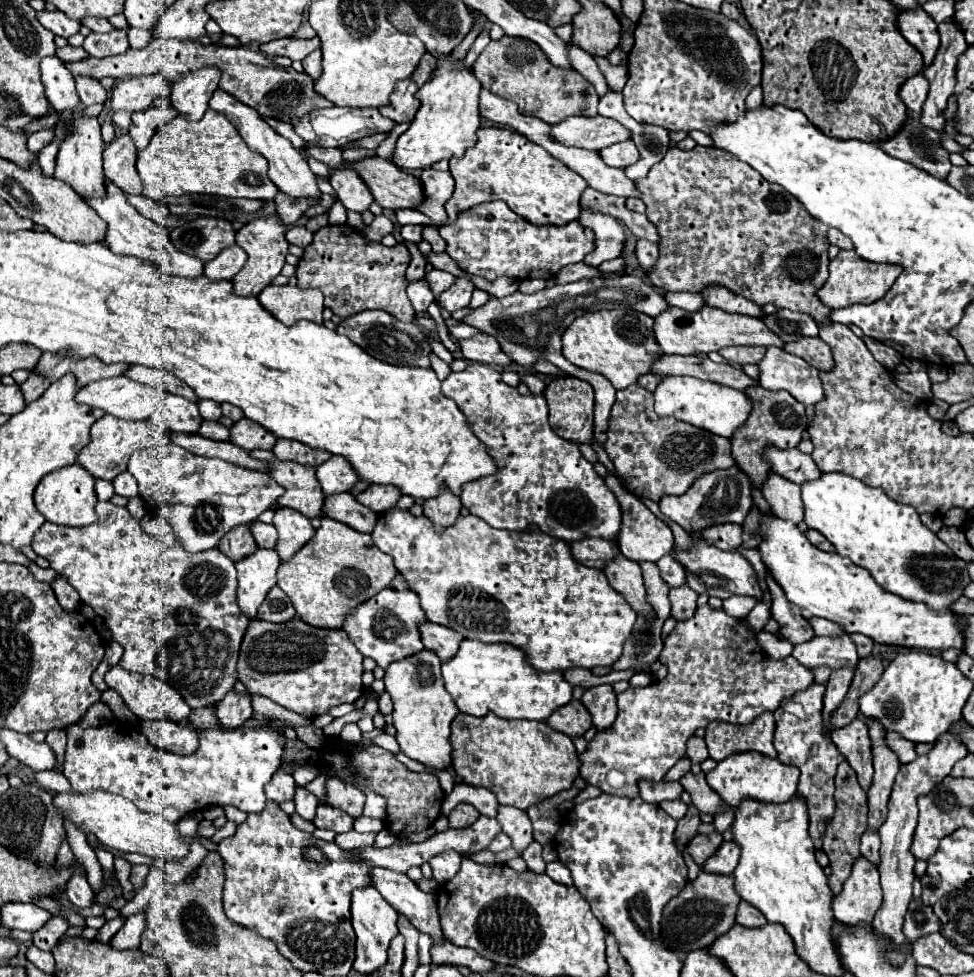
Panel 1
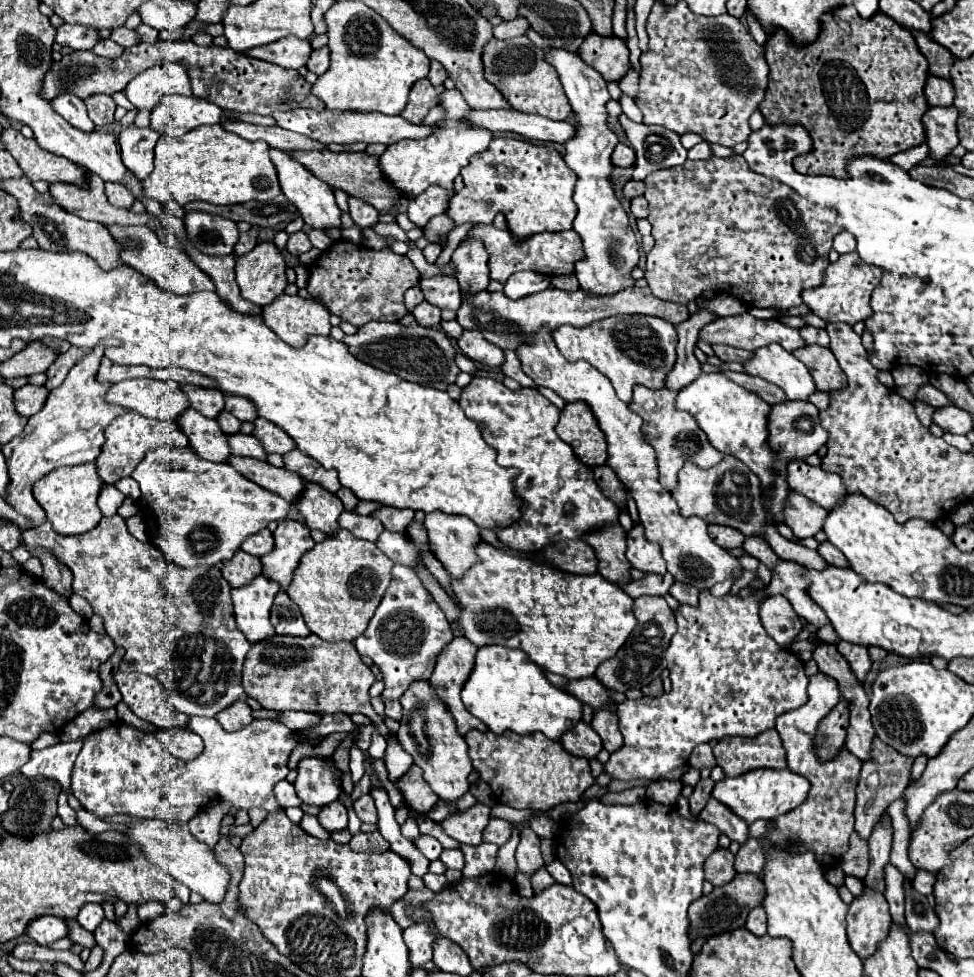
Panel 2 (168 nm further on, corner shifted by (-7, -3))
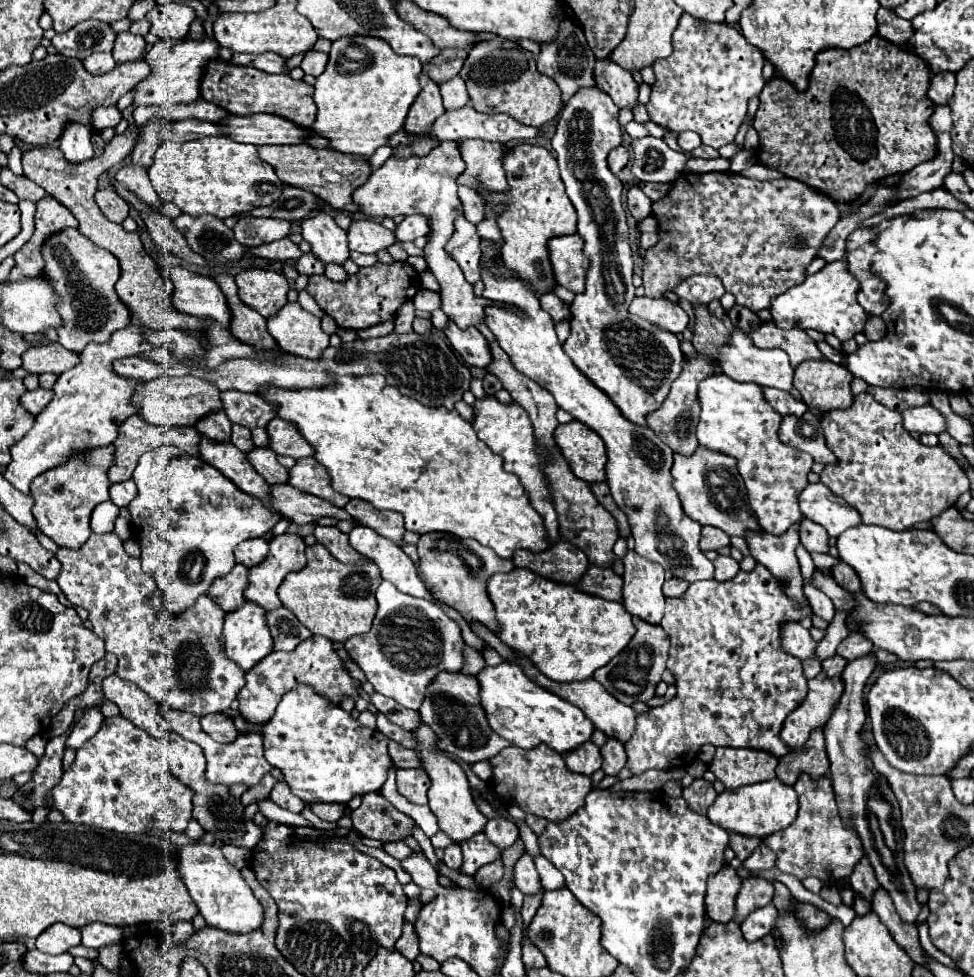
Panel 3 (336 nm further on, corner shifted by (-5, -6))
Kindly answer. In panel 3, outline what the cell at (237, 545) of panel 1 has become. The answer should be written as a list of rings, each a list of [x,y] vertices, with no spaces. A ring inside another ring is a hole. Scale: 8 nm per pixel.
[[[235,564],[229,574],[213,580],[209,588],[209,596],[215,598],[215,602],[219,602],[219,606],[223,606],[225,612],[239,608],[245,602],[243,590],[249,586],[247,572],[249,572],[247,566]]]

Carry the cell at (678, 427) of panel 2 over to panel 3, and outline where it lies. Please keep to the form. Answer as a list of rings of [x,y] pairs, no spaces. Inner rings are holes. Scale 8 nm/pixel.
[[[697,356],[697,358],[689,358],[689,362],[683,366],[681,376],[673,382],[669,396],[665,398],[663,406],[659,406],[657,410],[653,410],[647,416],[647,426],[673,450],[679,454],[687,454],[691,456],[697,448],[699,442],[695,438],[695,426],[699,420],[699,404],[695,402],[695,394],[697,394],[697,384],[713,374],[713,360],[705,358],[705,356]]]

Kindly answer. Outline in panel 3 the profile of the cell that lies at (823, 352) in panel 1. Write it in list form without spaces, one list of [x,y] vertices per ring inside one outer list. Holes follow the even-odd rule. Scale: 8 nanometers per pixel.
[[[805,360],[795,368],[795,388],[801,392],[805,404],[813,404],[821,412],[829,412],[835,408],[847,408],[853,402],[851,396],[851,372],[839,364],[833,364],[829,360]]]

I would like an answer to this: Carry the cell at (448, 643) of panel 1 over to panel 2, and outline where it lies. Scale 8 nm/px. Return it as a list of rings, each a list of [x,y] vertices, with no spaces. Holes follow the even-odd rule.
[[[455,637],[447,647],[445,651],[441,651],[437,663],[435,663],[435,671],[429,679],[429,685],[433,687],[435,695],[441,697],[441,701],[445,701],[447,705],[447,711],[453,715],[455,719],[455,725],[457,725],[457,731],[461,737],[465,737],[471,729],[477,729],[477,731],[487,731],[485,729],[485,723],[481,723],[477,717],[469,715],[469,711],[465,709],[465,705],[461,703],[461,687],[465,683],[465,679],[469,679],[469,671],[473,671],[473,659],[475,659],[475,651],[477,647],[473,643],[469,643],[469,639],[465,637]]]

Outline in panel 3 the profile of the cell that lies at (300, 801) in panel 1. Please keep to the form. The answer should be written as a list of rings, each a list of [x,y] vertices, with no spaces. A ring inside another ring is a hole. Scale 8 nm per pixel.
[[[309,686],[293,688],[277,706],[275,716],[263,728],[265,758],[283,770],[291,792],[305,804],[349,802],[355,794],[377,792],[391,764],[387,738],[379,730],[363,728],[339,706],[321,698]]]

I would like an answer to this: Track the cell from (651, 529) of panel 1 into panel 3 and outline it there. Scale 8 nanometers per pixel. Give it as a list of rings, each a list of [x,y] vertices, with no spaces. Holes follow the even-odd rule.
[[[627,550],[623,566],[623,604],[627,612],[645,622],[659,624],[665,606],[665,596],[661,592],[665,576],[663,566],[639,556],[635,550]]]

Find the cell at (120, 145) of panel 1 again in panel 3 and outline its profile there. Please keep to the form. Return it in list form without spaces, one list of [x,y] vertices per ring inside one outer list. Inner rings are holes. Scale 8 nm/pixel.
[[[99,190],[95,194],[95,200],[101,208],[101,212],[111,220],[111,222],[123,222],[129,216],[129,204],[119,198],[113,190]]]

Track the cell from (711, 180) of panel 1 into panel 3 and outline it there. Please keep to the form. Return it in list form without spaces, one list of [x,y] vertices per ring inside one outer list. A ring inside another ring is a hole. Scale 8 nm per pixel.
[[[683,172],[673,184],[671,190],[657,202],[653,202],[653,218],[659,224],[657,230],[657,244],[647,248],[645,260],[643,260],[643,288],[645,288],[645,296],[651,298],[663,298],[665,292],[673,292],[675,286],[679,286],[685,278],[693,276],[693,274],[711,274],[717,276],[725,290],[731,292],[737,300],[739,306],[749,308],[751,312],[759,312],[759,310],[769,310],[771,308],[771,300],[783,292],[787,292],[793,286],[799,286],[805,278],[807,278],[807,266],[813,262],[813,258],[817,256],[817,252],[821,250],[823,240],[827,238],[827,234],[831,232],[831,228],[837,224],[839,220],[839,206],[835,200],[831,200],[825,194],[819,194],[817,190],[809,188],[807,184],[799,182],[799,180],[771,180],[771,182],[759,182],[753,178],[745,178],[741,174],[729,174],[729,172],[705,172],[705,174],[695,174],[695,172]]]

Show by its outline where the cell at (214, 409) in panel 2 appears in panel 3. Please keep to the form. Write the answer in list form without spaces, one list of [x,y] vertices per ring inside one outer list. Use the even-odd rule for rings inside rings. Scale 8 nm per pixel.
[[[215,410],[207,416],[203,416],[195,424],[195,428],[211,440],[229,440],[229,436],[231,436],[231,422],[223,410]]]

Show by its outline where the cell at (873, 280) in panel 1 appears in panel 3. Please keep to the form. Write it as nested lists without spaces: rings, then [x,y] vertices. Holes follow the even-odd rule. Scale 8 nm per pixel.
[[[835,260],[827,264],[817,274],[805,278],[803,284],[787,290],[787,294],[779,294],[775,302],[771,302],[773,322],[781,328],[813,328],[823,334],[833,334],[841,342],[851,340],[857,332],[863,332],[867,324],[867,312],[857,302],[859,280],[849,272],[847,260]]]

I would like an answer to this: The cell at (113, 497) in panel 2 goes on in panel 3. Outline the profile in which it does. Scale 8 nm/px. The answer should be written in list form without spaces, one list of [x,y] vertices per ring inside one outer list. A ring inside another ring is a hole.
[[[111,500],[101,502],[91,514],[91,530],[97,534],[111,532],[117,514],[119,514],[119,506],[115,506]]]

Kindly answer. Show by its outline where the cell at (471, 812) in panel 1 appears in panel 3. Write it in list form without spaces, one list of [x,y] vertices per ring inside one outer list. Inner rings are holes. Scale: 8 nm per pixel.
[[[477,832],[473,838],[459,844],[463,850],[463,866],[461,872],[473,876],[483,864],[493,862],[499,856],[499,850],[487,840],[483,832]]]

